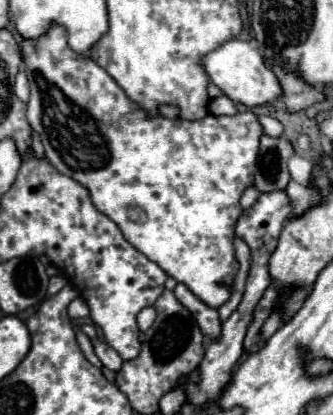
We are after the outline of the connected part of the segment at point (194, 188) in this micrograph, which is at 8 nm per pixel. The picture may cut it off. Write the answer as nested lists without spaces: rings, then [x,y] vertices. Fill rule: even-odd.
[[[51,24],[39,38],[25,38],[21,52],[31,86],[27,120],[33,132],[41,136],[49,162],[61,174],[89,188],[93,204],[121,228],[129,244],[157,262],[167,276],[185,284],[211,308],[221,308],[229,302],[239,272],[233,248],[235,224],[243,214],[239,198],[253,184],[259,138],[263,134],[257,116],[253,112],[235,116],[209,114],[201,120],[149,116],[127,98],[123,88],[101,66],[69,48],[67,30],[61,24]]]

